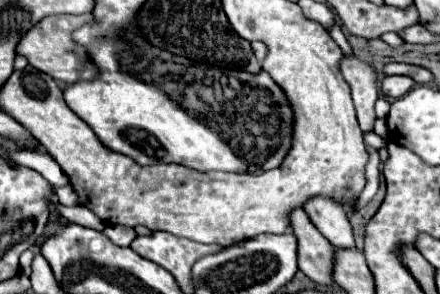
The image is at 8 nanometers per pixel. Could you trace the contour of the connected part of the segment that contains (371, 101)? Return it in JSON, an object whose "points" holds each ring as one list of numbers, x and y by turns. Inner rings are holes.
{"points":[[353,56,353,58,341,60,341,74,345,82,351,86,351,98,357,110,357,120,359,120,361,130,363,132,373,130,373,124,377,120,375,102,379,98,375,70]]}

